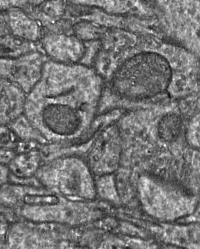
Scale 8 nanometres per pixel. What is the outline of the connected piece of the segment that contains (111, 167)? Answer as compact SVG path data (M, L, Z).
M117 124L102 131L85 157L94 177L115 173L122 152L122 139Z

